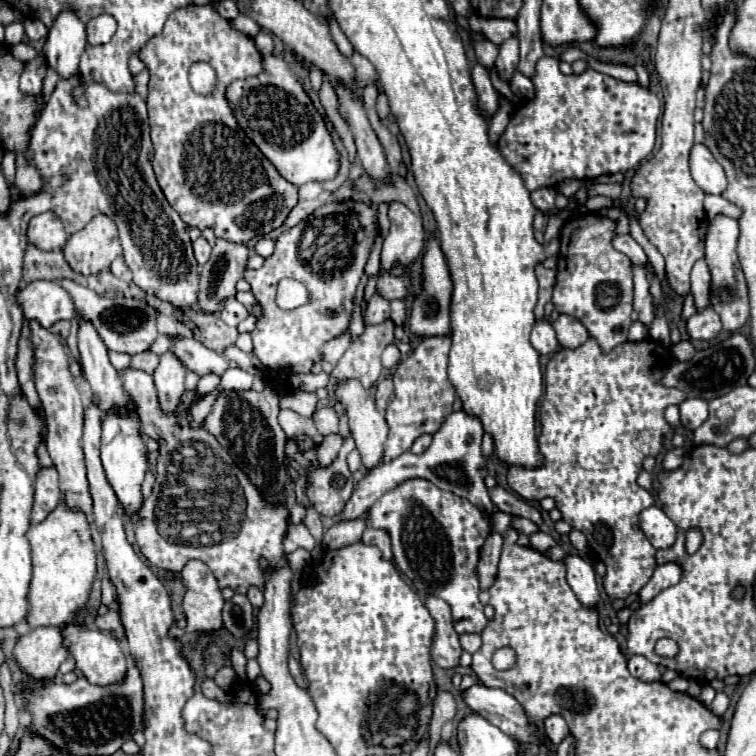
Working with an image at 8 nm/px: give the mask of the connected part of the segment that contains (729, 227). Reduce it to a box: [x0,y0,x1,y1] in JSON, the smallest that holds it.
[706,214,750,332]

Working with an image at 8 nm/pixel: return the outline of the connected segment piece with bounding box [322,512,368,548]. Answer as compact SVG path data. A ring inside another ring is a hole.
M364 512L364 516L360 516L356 520L338 520L324 532L324 538L322 538L324 546L326 548L342 548L346 544L358 542L366 528L366 520L368 520L368 512Z

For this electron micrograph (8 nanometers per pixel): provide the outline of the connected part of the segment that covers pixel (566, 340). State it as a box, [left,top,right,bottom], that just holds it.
[554,314,590,348]

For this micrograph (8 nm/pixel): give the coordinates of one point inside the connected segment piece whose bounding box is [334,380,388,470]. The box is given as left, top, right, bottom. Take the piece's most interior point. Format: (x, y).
(368, 426)

